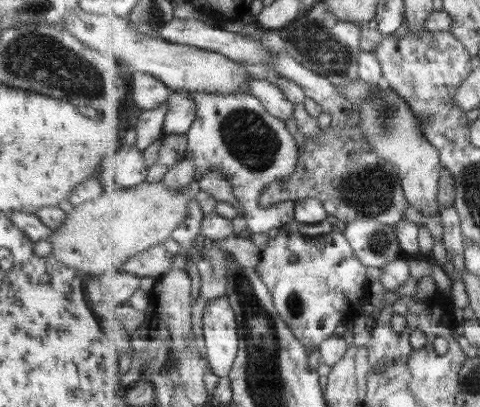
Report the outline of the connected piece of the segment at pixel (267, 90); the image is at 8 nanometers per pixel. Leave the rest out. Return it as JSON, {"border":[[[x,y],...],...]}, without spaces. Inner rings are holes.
{"border":[[[253,78],[251,80],[251,91],[253,91],[252,94],[263,100],[263,103],[272,114],[285,120],[289,120],[291,116],[295,117],[297,104],[287,96],[281,86],[273,84],[270,79]]]}

